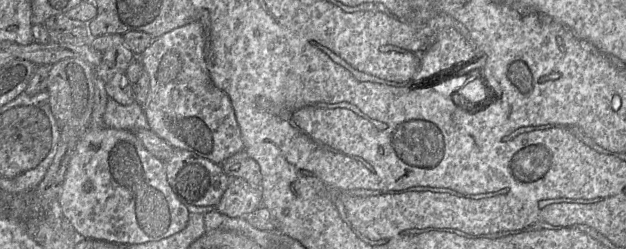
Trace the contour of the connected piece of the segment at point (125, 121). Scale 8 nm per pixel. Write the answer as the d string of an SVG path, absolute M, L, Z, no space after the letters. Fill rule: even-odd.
M110 97L103 114L103 125L133 133L140 129L150 129L143 107L135 101L130 105L121 105Z

